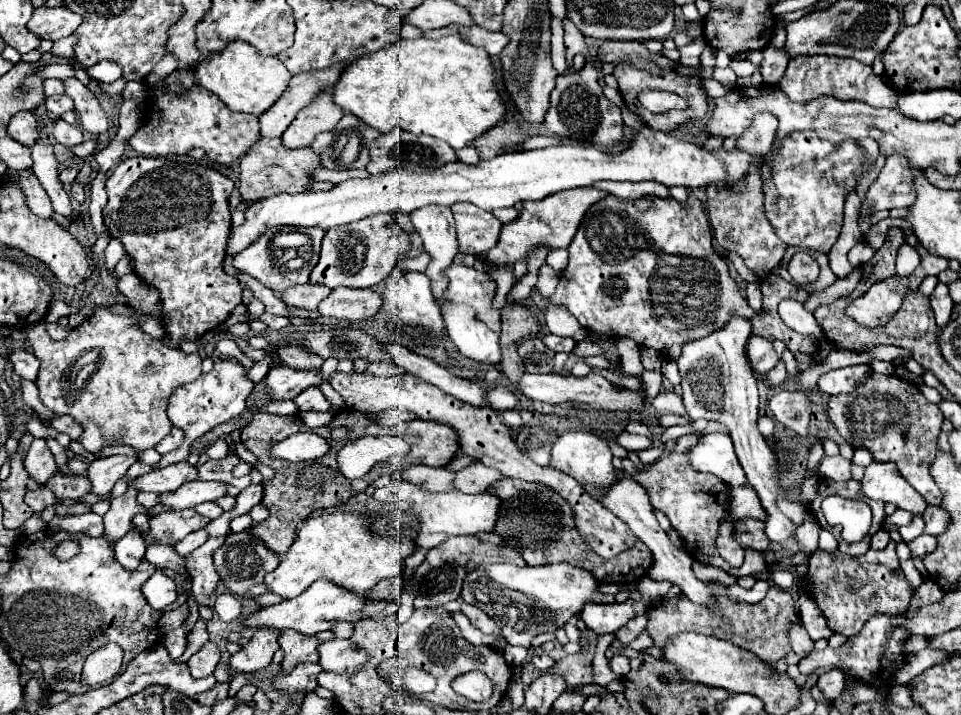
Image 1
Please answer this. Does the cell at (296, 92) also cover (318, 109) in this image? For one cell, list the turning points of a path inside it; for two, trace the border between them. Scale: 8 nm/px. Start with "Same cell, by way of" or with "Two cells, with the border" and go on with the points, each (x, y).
Two cells, with the border (281, 138), (285, 130), (291, 125), (291, 122), (297, 117), (297, 114), (324, 91)

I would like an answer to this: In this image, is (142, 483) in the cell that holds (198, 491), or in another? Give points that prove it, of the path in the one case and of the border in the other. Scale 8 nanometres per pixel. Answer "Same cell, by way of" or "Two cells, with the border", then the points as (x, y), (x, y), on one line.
Two cells, with the border (158, 493), (174, 492), (175, 490), (177, 490), (177, 488), (179, 488), (179, 486), (185, 485), (187, 482), (192, 482), (197, 479)

